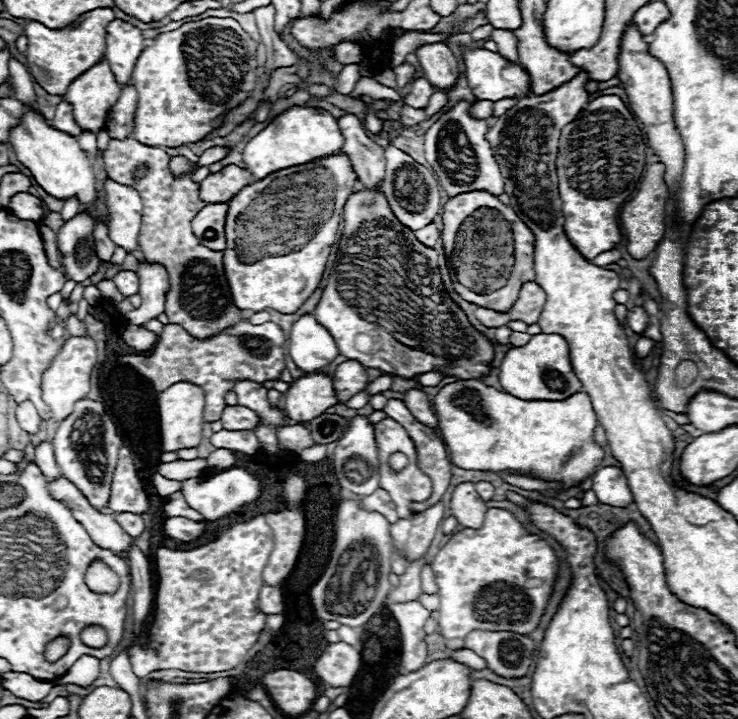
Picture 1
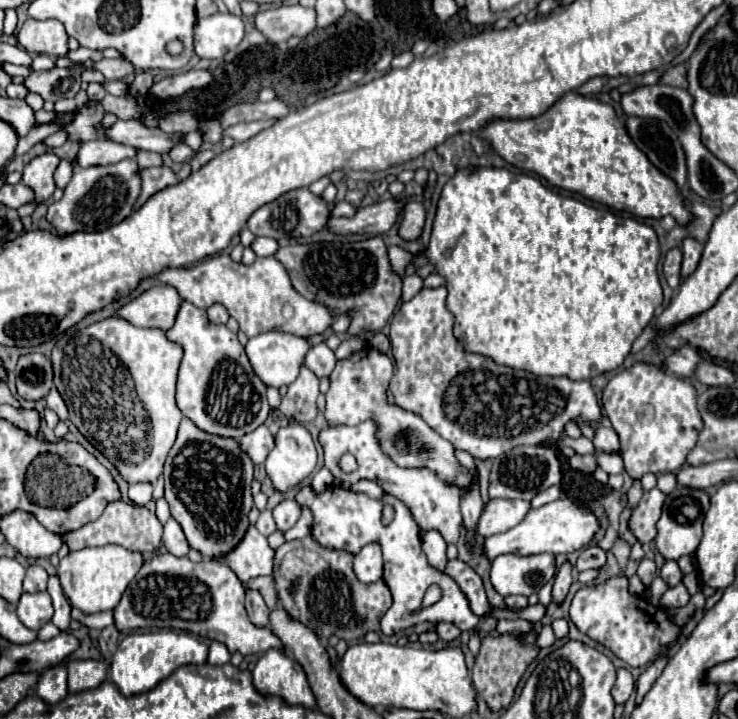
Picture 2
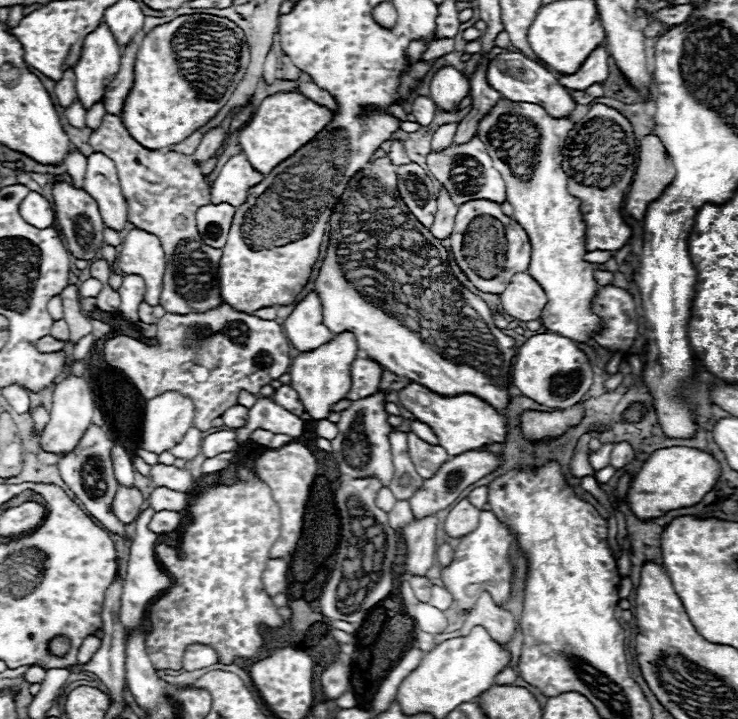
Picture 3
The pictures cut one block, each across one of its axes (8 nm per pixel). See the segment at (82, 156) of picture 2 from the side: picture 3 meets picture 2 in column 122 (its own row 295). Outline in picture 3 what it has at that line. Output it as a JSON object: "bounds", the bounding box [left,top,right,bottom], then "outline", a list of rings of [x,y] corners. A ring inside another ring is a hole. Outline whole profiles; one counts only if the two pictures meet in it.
{"bounds":[118,228,166,306],"outline":[[[132,228],[118,250],[118,268],[124,274],[138,274],[146,282],[146,294],[144,302],[156,306],[160,300],[162,290],[162,278],[166,268],[164,250],[160,246],[160,240],[140,228]]]}

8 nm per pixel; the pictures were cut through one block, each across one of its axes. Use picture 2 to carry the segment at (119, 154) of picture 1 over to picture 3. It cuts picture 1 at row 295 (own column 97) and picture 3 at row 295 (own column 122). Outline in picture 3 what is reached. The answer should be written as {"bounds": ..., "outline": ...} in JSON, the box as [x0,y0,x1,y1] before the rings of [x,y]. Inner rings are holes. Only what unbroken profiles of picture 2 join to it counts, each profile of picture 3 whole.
{"bounds":[90,114,224,314],"outline":[[[106,114],[102,118],[102,124],[92,130],[90,134],[90,146],[96,152],[106,154],[110,160],[114,160],[122,194],[128,202],[128,220],[136,226],[142,228],[154,236],[158,236],[164,252],[166,252],[166,274],[164,274],[164,284],[160,292],[160,306],[166,312],[172,314],[188,314],[192,310],[204,312],[208,308],[216,308],[224,304],[220,298],[220,282],[218,282],[218,262],[222,252],[214,250],[204,244],[204,240],[198,234],[196,228],[196,212],[202,204],[210,204],[210,186],[204,182],[204,176],[196,164],[192,164],[190,156],[178,154],[178,152],[162,152],[162,150],[148,150],[140,146],[126,130],[124,122],[120,116]]]}

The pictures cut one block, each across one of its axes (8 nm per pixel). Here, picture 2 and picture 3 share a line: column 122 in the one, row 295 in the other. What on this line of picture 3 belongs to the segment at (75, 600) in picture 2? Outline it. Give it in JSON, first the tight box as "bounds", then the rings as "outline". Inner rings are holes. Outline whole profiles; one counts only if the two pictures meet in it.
{"bounds":[478,98,598,342],"outline":[[[500,98],[478,122],[478,138],[484,142],[486,152],[494,160],[494,168],[506,182],[508,202],[514,206],[514,220],[530,236],[532,256],[528,274],[542,284],[548,296],[540,320],[550,332],[562,332],[562,336],[570,336],[576,342],[586,342],[592,330],[598,328],[598,316],[590,312],[598,284],[592,276],[594,264],[582,258],[586,248],[580,200],[568,192],[568,178],[562,170],[562,148],[572,124],[572,118],[548,116],[538,104]]]}

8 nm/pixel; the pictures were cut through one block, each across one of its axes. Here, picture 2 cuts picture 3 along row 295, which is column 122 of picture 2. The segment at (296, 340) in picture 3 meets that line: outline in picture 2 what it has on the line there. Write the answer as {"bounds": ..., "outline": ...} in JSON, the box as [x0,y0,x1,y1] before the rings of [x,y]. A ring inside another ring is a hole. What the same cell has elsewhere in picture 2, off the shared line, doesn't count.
{"bounds":[118,284,182,330],"outline":[[[162,284],[146,290],[126,306],[118,310],[118,316],[144,328],[170,330],[174,326],[176,314],[182,306],[182,298],[174,286]]]}

